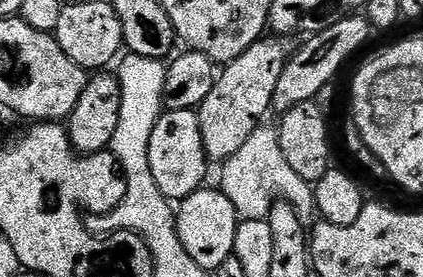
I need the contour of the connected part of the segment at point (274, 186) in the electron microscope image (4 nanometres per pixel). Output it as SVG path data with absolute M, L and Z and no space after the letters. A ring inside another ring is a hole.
M260 126L249 134L249 142L233 154L233 158L222 161L223 184L229 202L233 202L235 212L244 220L266 220L276 202L283 201L295 207L295 213L305 222L316 215L314 187L289 162L281 150L278 127Z

